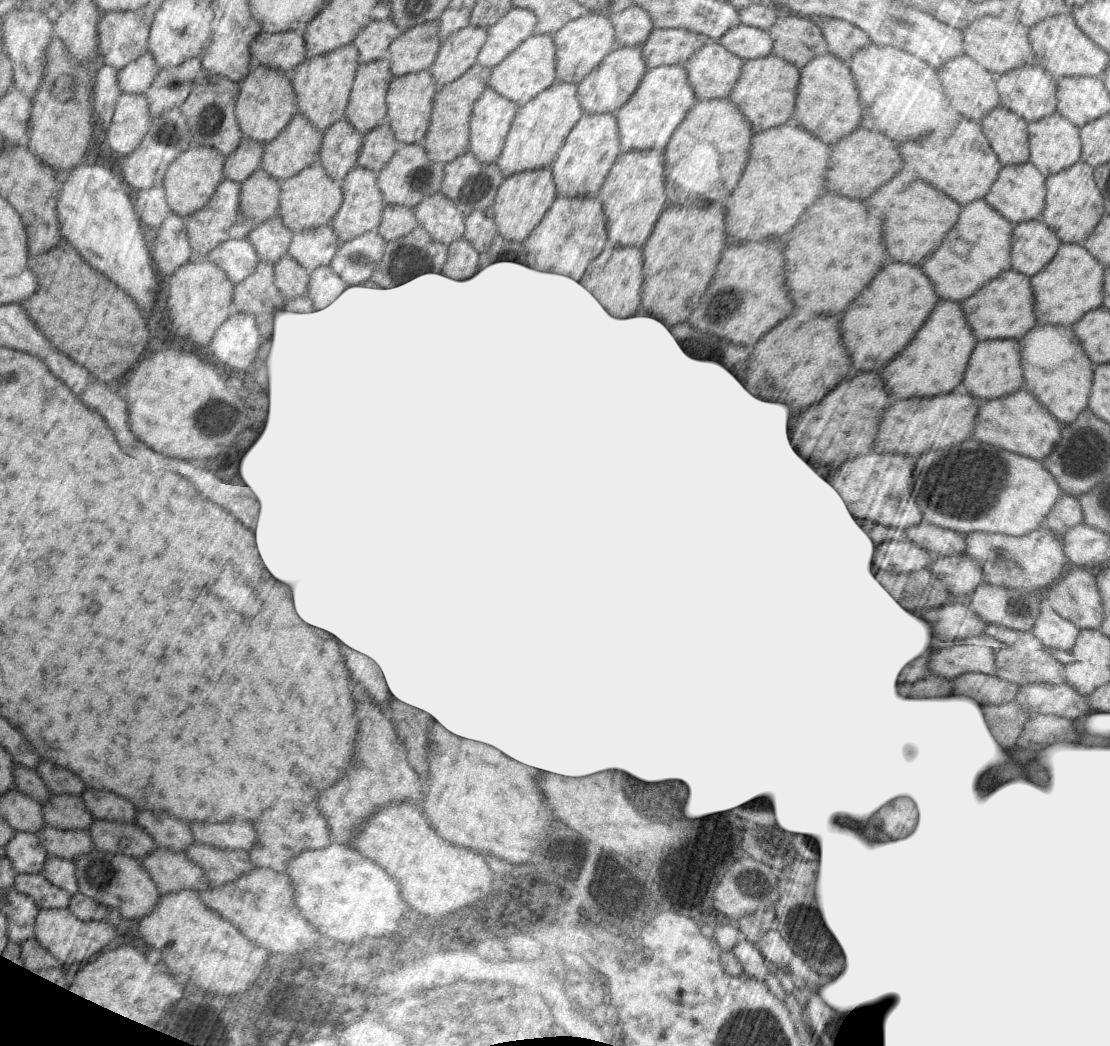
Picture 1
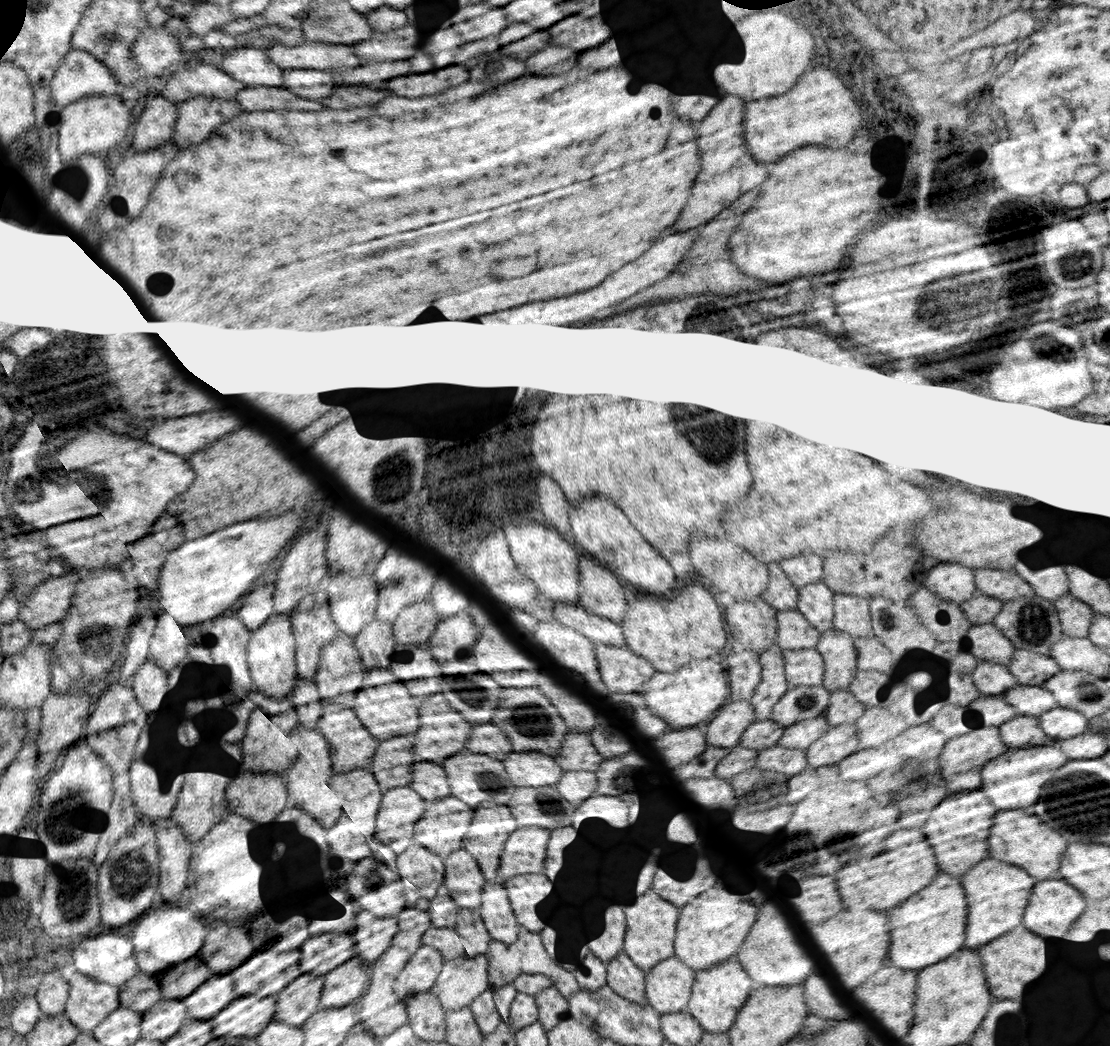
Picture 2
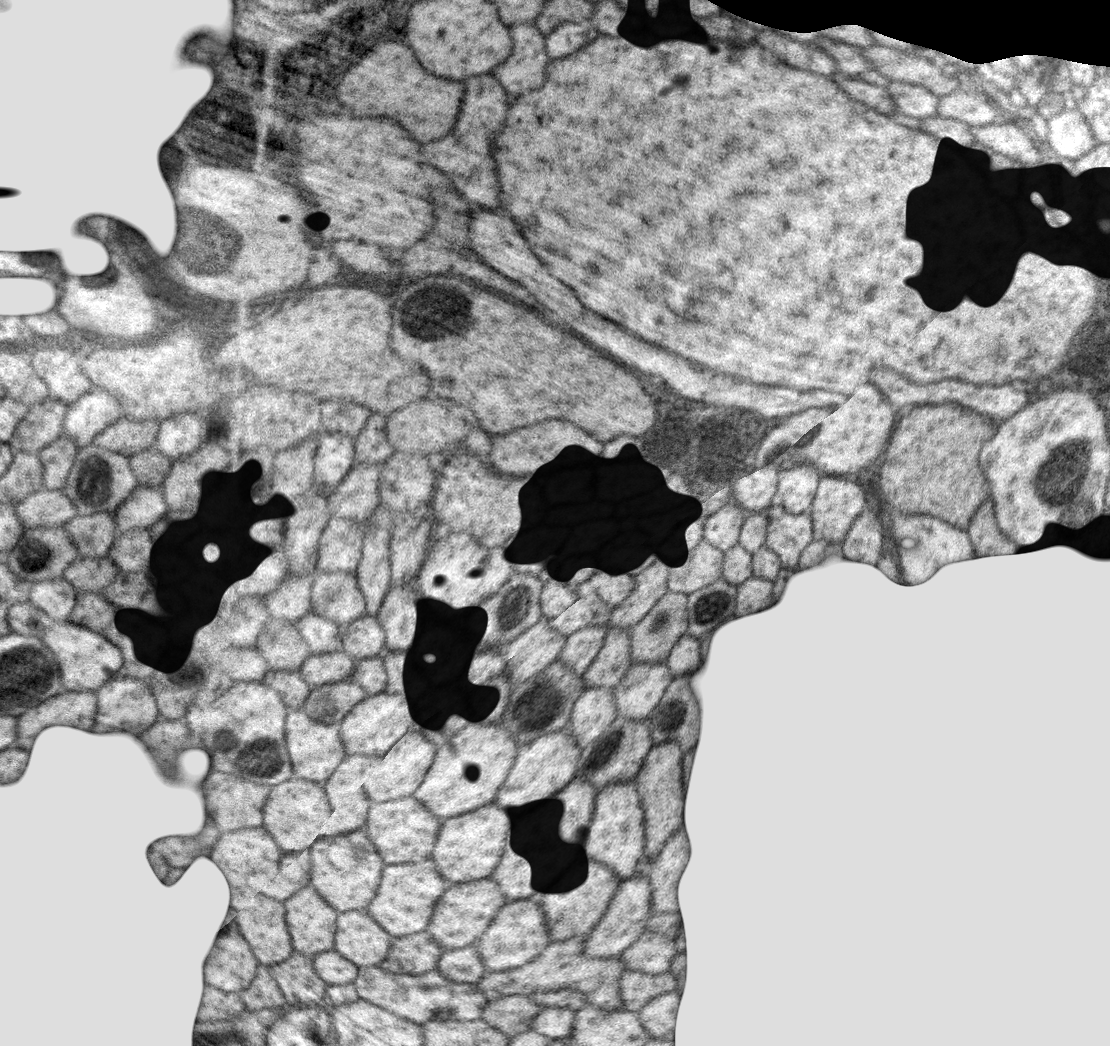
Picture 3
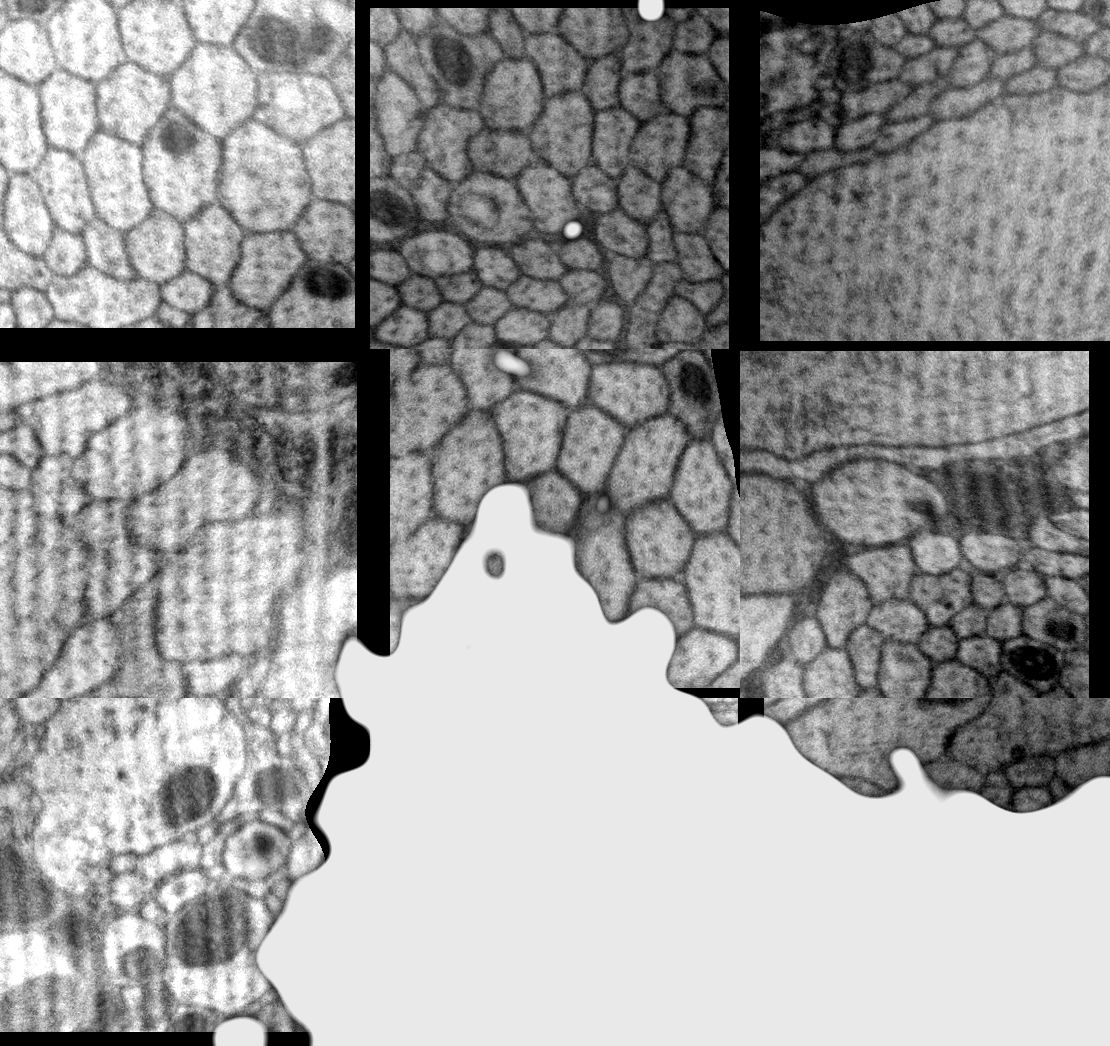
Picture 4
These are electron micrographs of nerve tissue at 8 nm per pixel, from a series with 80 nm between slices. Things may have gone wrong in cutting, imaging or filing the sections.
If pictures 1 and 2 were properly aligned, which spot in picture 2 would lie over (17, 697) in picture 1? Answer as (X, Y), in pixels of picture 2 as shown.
(406, 120)

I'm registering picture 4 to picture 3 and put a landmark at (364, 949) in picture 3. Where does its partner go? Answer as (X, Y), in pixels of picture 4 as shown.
(155, 259)

